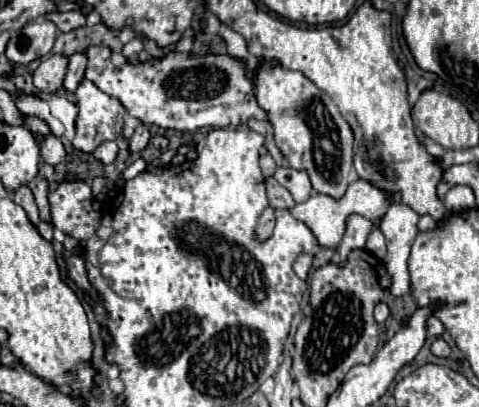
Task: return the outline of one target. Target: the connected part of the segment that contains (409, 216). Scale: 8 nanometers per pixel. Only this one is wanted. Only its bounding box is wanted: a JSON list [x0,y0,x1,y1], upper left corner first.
[379,204,419,298]

